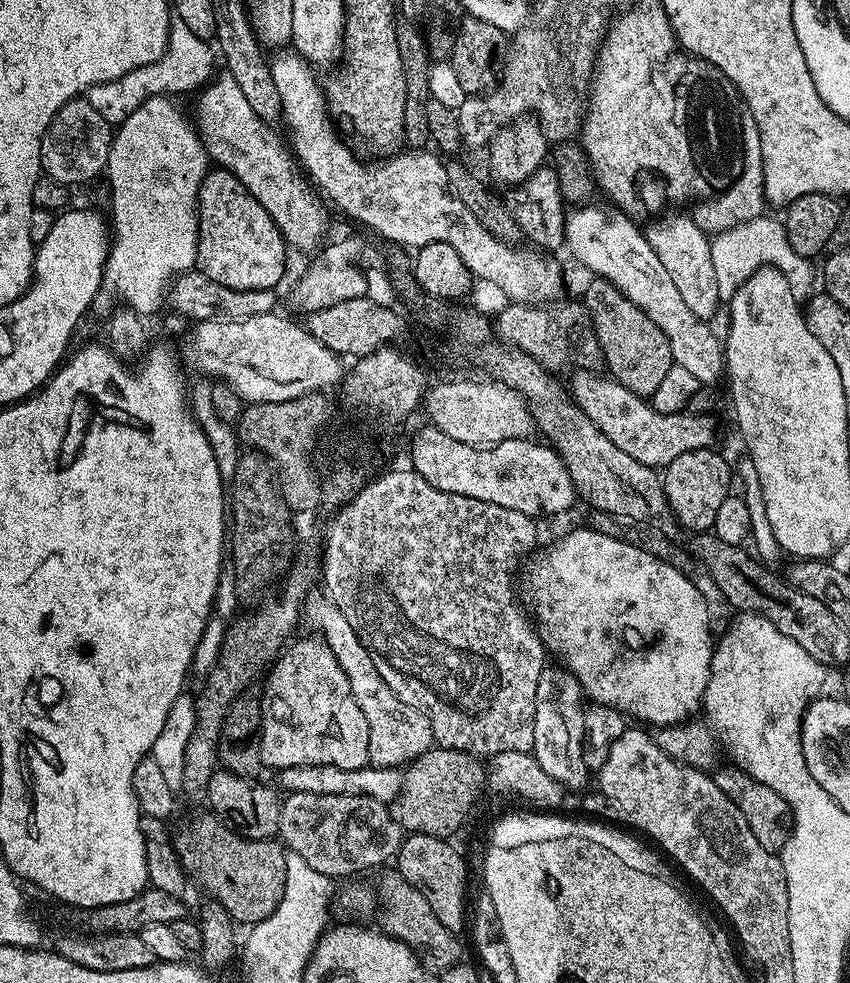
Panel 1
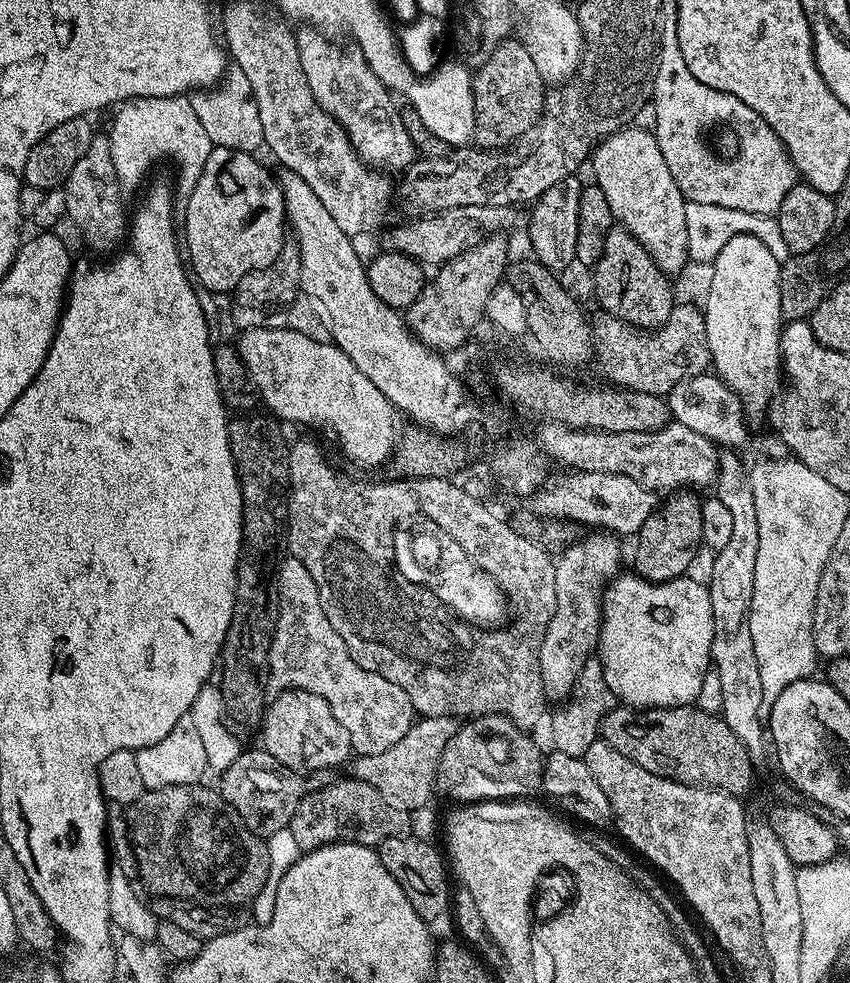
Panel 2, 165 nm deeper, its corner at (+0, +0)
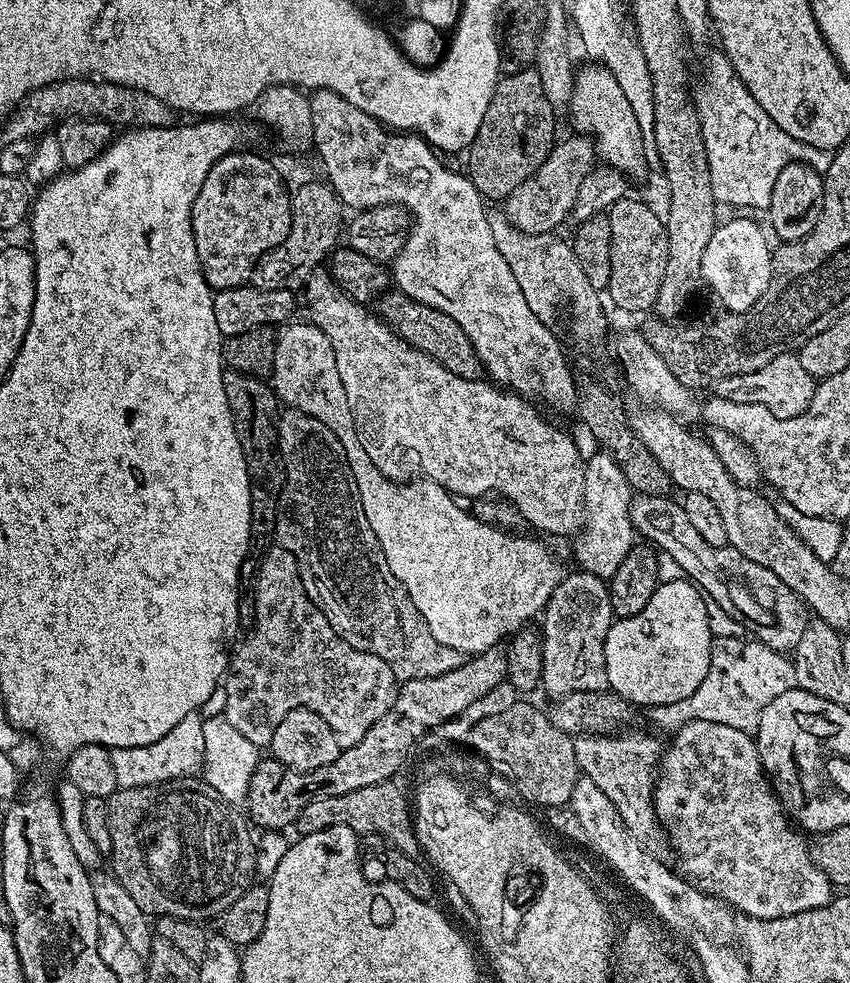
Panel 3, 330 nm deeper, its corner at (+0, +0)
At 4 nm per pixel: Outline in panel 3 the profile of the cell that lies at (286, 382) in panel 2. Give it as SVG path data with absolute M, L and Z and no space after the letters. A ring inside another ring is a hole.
M311 322L292 323L285 323L276 332L270 387L281 405L310 414L310 418L318 418L318 422L326 425L338 438L344 448L344 459L352 473L352 483L360 496L366 522L370 522L370 530L374 530L374 538L378 538L378 546L382 546L386 566L390 566L390 574L398 578L410 602L414 602L430 634L434 634L442 646L451 646L453 650L465 654L475 654L497 647L521 631L531 616L539 617L548 605L550 594L554 594L562 579L555 554L542 541L535 540L540 539L535 535L511 536L471 516L466 509L456 505L459 504L457 497L438 486L438 482L419 478L413 484L408 484L383 476L370 462L366 450L362 450L356 437L346 390L342 390L342 378L338 378L338 362L334 358L334 346L330 346L330 338L326 338L326 334L322 334L322 330L318 330Z

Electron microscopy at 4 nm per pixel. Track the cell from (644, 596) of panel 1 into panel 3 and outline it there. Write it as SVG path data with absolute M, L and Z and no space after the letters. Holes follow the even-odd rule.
M687 578L668 580L657 583L650 602L638 614L617 619L606 634L606 674L611 691L617 692L623 700L633 706L651 706L654 704L669 705L682 702L682 698L690 698L698 686L702 686L702 678L706 678L706 670L710 670L710 646L714 629L708 621L710 604L699 588Z

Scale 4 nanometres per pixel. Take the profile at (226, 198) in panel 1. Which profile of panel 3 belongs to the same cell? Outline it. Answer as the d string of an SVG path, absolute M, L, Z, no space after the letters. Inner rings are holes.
M237 150L224 156L206 174L198 198L194 198L192 207L192 233L194 246L198 250L200 269L209 288L238 288L247 285L252 278L252 267L260 257L283 244L290 230L290 206L292 197L289 189L284 189L284 180L280 172L264 156L255 156L252 152Z

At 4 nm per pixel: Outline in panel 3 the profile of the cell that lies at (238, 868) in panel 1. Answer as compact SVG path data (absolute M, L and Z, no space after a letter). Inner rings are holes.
M189 778L186 780L167 780L164 784L151 784L150 786L134 786L133 788L117 787L115 792L111 792L107 799L107 822L109 828L110 842L112 843L110 858L111 873L116 876L118 882L126 888L131 898L138 902L138 906L144 911L149 918L158 916L173 916L174 918L186 918L187 920L195 920L197 922L211 921L226 912L228 908L238 902L251 888L256 876L256 844L252 841L252 836L248 833L249 825L246 823L245 817L239 816L237 809L233 805L228 804L225 800L214 791L203 778Z

